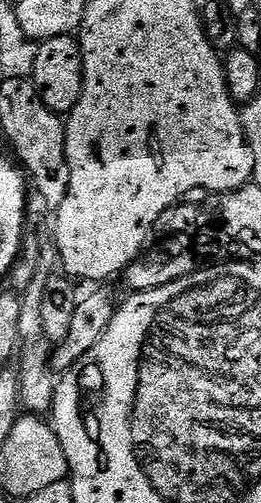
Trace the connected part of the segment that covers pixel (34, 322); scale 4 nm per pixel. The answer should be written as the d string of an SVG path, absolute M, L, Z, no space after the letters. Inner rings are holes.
M53 242L47 254L39 253L39 261L32 282L29 283L26 291L21 294L22 305L20 326L18 327L21 346L19 360L21 359L21 363L18 362L17 365L19 371L19 396L20 404L33 415L43 415L50 412L54 403L55 381L50 368L51 342L45 335L42 326L41 306L44 302L46 284L51 276L56 274L59 262L59 248Z

